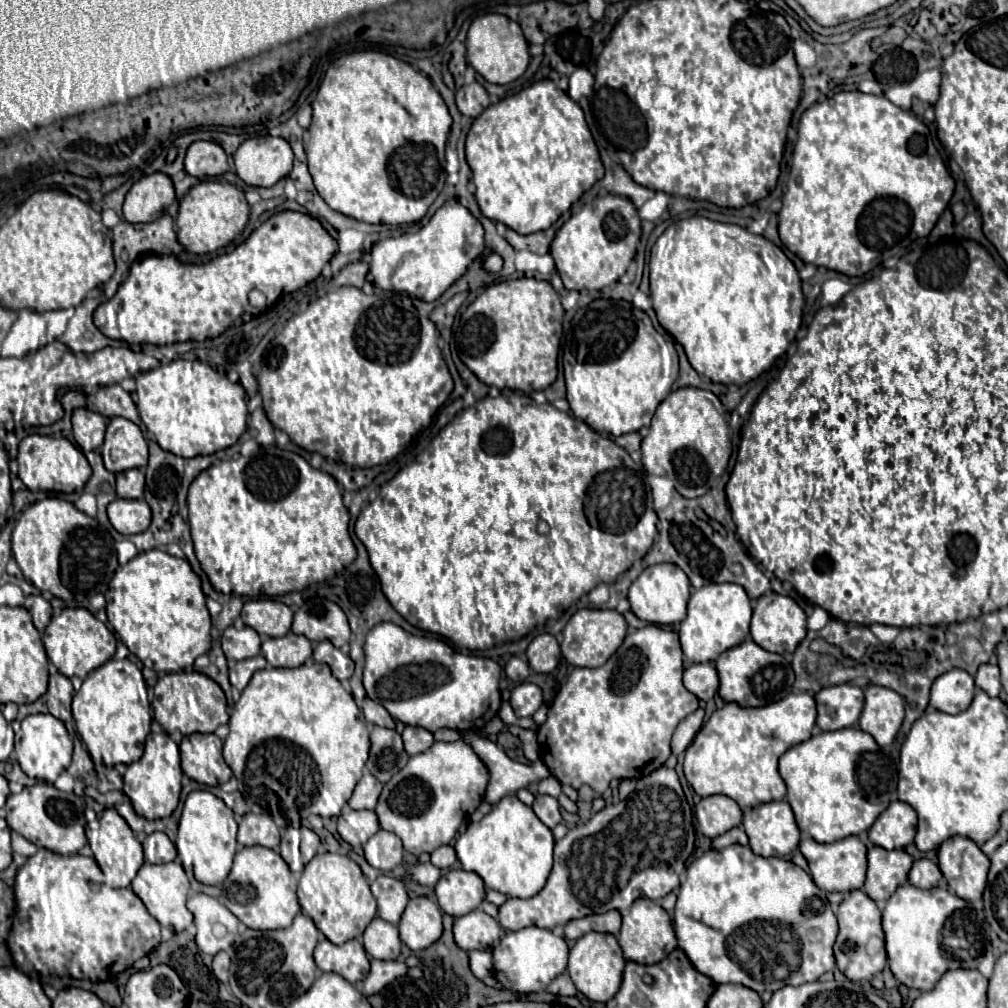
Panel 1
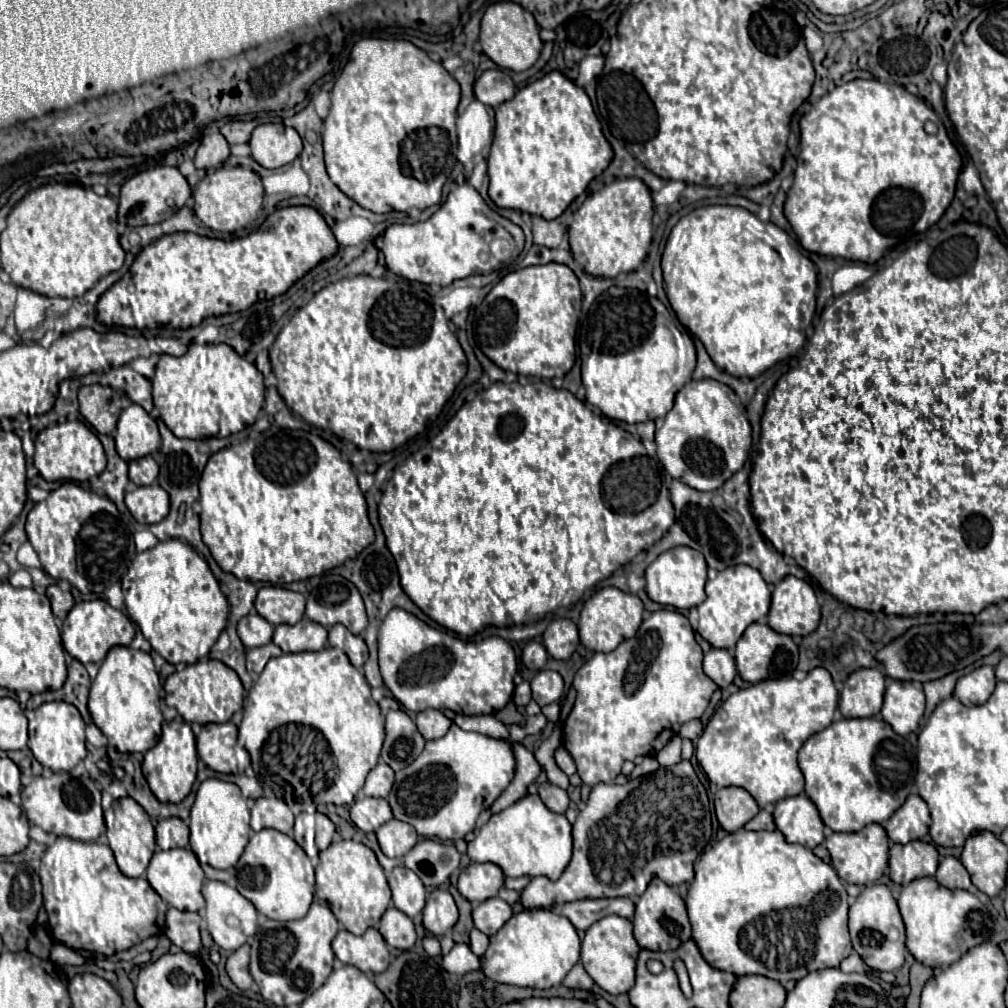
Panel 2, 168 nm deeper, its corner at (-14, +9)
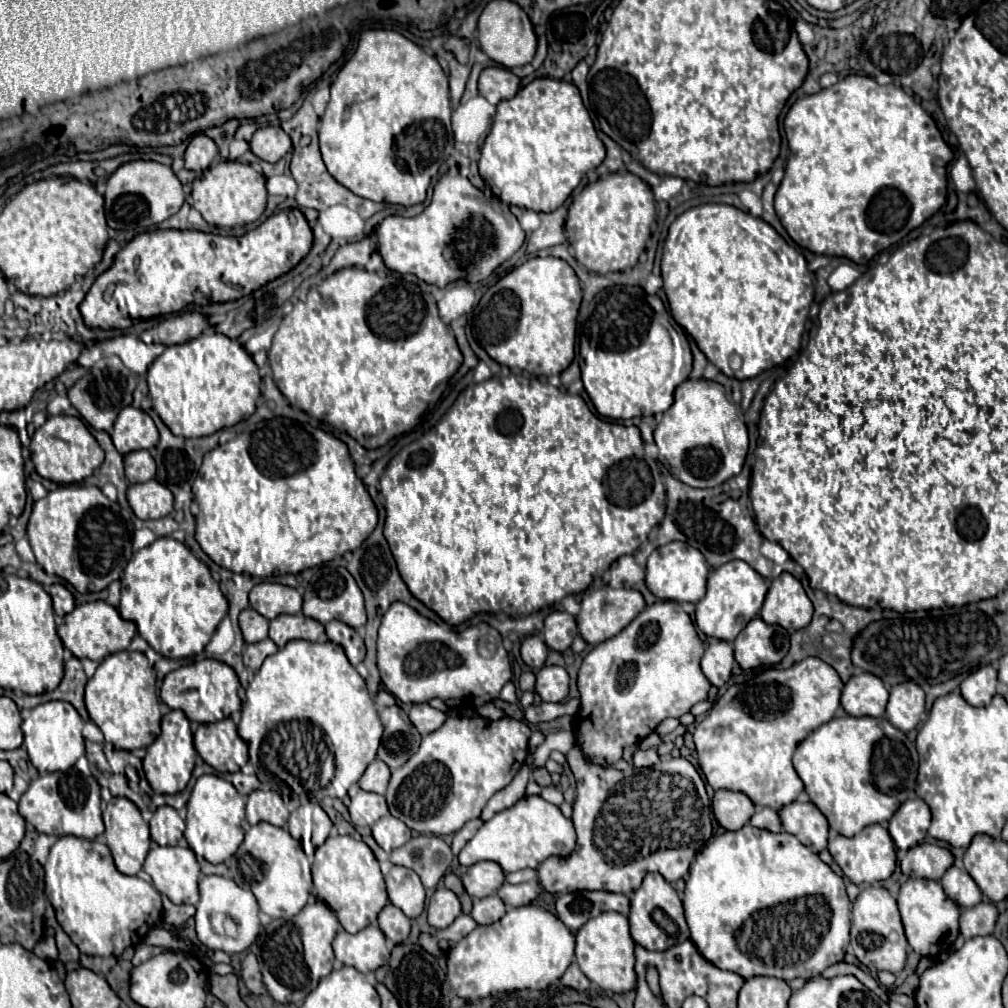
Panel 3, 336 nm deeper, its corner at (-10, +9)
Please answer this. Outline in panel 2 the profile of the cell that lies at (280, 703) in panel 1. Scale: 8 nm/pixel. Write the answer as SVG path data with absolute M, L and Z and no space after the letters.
M340 648L282 654L266 664L264 672L250 688L244 704L244 718L238 728L238 742L248 750L252 768L258 776L262 776L264 768L284 780L298 778L310 792L314 804L332 802L336 806L352 806L354 796L364 786L366 774L378 762L385 739L384 720L378 702L370 696L366 678L350 664Z

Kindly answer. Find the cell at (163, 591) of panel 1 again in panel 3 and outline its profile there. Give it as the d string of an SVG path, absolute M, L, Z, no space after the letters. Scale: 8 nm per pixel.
M158 538L134 554L122 576L120 614L138 626L140 636L166 658L188 658L202 654L216 626L228 614L228 600L208 566L200 562L182 542Z

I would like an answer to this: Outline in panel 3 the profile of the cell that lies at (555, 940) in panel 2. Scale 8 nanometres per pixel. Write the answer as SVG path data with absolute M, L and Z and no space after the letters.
M540 906L510 908L498 922L476 926L446 952L446 978L454 996L474 1002L514 990L544 990L574 960L574 936L562 920Z

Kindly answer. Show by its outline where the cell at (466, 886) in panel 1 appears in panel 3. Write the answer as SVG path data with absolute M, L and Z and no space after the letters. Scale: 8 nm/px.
M478 862L466 870L462 882L472 898L484 898L498 892L504 882L504 872L496 862Z

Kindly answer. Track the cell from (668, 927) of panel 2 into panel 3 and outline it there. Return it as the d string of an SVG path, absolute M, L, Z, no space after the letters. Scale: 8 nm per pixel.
M650 872L646 874L642 886L634 892L632 906L630 906L630 934L636 944L644 946L646 950L668 950L674 944L680 944L688 940L688 924L684 920L684 910L682 902L676 894L676 890L658 874Z

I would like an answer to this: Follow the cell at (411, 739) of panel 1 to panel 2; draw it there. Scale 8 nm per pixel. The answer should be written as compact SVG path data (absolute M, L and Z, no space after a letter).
M430 708L430 710L418 712L416 726L426 740L434 740L434 738L442 738L448 732L448 728L452 726L452 720L448 720L440 710Z

